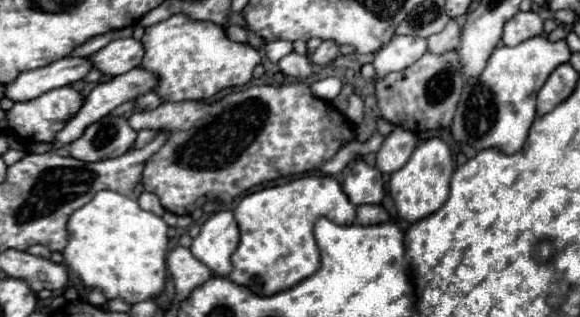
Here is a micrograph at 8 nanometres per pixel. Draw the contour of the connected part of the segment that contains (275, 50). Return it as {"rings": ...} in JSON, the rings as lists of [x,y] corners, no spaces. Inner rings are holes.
{"rings":[[[272,41],[266,43],[266,55],[272,63],[278,63],[284,55],[292,53],[292,41]]]}

